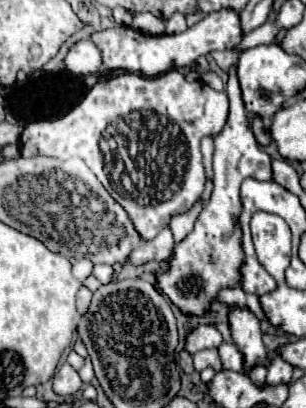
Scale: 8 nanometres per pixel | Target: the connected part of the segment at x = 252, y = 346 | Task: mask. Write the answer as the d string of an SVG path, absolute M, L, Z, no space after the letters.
M233 304L229 310L229 330L233 336L233 342L239 346L239 350L245 356L245 372L255 364L269 366L269 360L265 356L265 344L259 330L259 318L243 306Z

